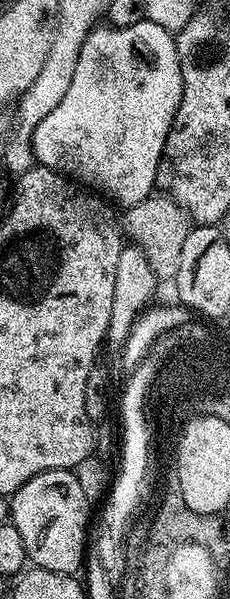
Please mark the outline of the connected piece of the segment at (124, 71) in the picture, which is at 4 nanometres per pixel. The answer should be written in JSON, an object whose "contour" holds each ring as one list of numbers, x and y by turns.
{"contour":[[146,17,129,27,97,25,78,53,74,81,70,81,70,89,66,89,66,97,62,97,64,107,61,101,34,131,32,148,36,163,71,177,113,204,121,203,121,208,133,207,153,194,155,187,152,186,156,183,156,174,162,171,164,146,183,92,184,77,173,32]]}

